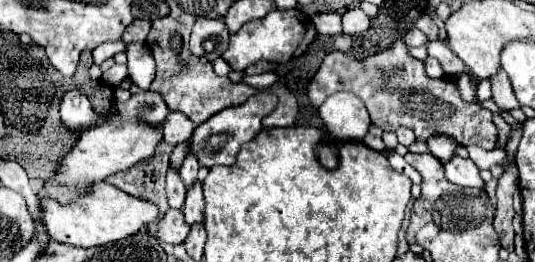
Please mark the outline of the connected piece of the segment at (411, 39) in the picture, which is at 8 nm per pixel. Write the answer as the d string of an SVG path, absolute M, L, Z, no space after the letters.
M413 27L413 29L409 29L409 31L407 31L407 35L405 35L405 43L407 43L409 47L425 45L425 43L427 43L427 37L425 37L417 27Z

